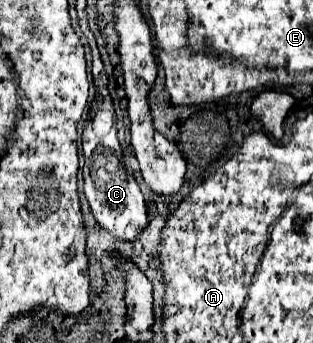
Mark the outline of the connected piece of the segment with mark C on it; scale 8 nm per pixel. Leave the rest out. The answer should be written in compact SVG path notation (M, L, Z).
M83 129L83 179L85 179L85 197L91 205L91 211L97 223L115 235L121 241L133 241L147 225L147 209L143 193L133 177L133 171L123 165L121 145L117 141L117 129L111 129L109 135L97 137L93 129Z

